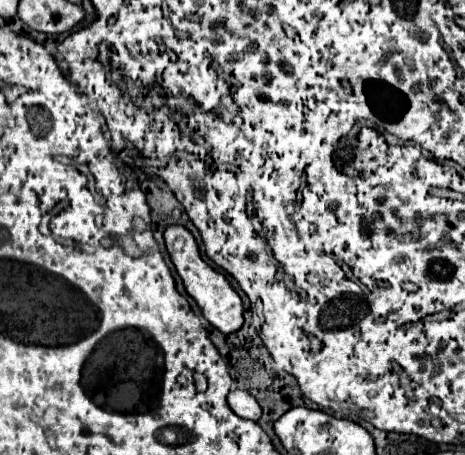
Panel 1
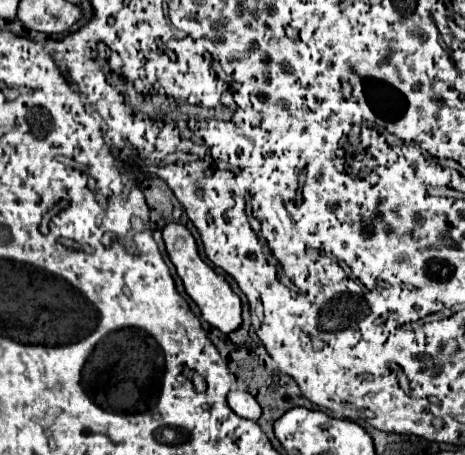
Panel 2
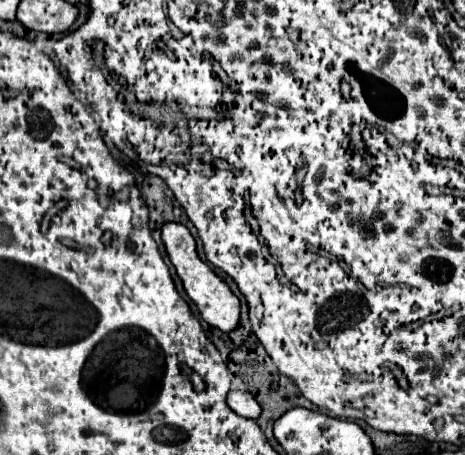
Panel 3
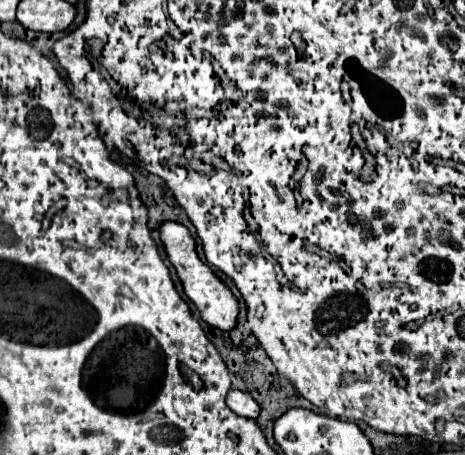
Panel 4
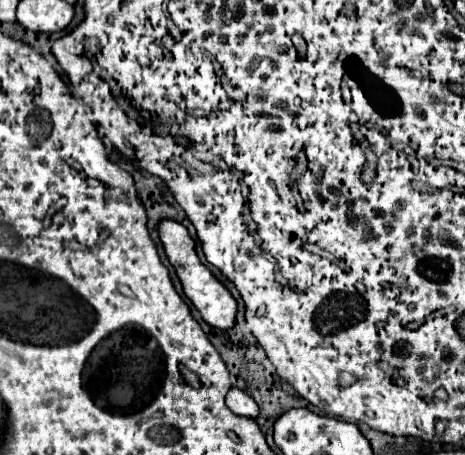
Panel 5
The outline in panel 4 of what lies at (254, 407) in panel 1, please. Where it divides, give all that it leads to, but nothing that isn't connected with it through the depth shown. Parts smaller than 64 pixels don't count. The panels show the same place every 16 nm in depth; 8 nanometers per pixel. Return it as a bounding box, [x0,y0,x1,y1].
[226,390,260,418]

